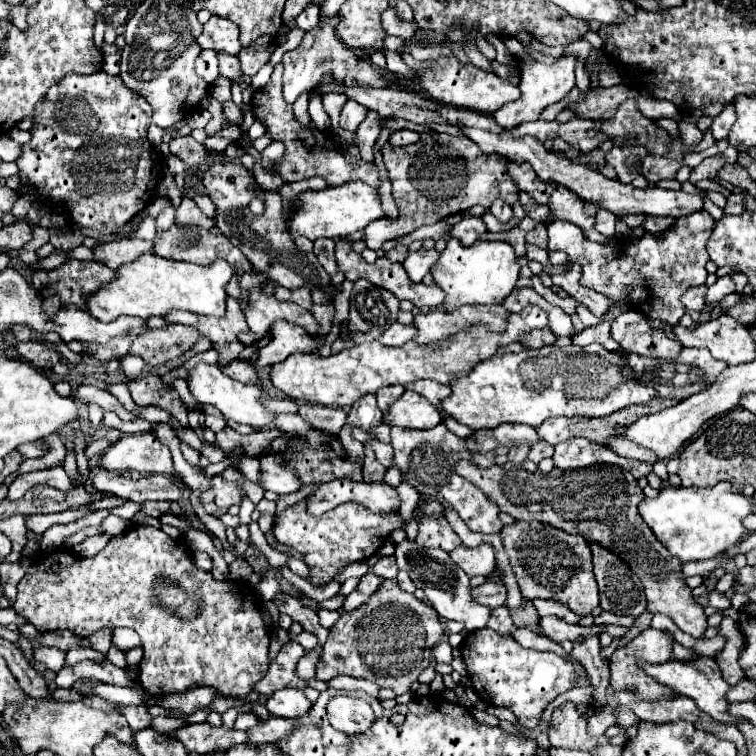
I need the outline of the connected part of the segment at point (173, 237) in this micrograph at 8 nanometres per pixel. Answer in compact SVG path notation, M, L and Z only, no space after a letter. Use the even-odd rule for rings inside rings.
M176 222L154 238L154 254L192 264L210 264L226 258L230 248L232 244L218 228L198 230L198 226L178 226Z

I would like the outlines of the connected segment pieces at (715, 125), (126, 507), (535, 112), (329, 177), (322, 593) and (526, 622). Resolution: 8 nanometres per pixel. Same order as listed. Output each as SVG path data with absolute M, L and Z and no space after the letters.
M726 104L724 110L720 112L720 116L716 116L714 122L712 122L712 134L714 134L716 140L722 140L722 138L728 136L728 130L734 124L734 118L736 118L734 106L732 104Z
M129 500L128 502L126 502L126 504L120 506L120 507L110 509L110 513L121 516L127 520L131 520L132 517L138 511L140 511L140 508L141 508L140 504Z
M506 38L502 40L504 46L508 48L508 52L514 56L524 56L522 62L524 62L524 72L522 72L522 82L520 82L520 90L522 90L522 96L506 106L502 106L498 112L494 112L494 120L504 126L504 128L514 128L522 122L528 122L528 120L538 120L542 110L548 108L550 104L554 102L560 102L574 86L576 86L576 80L574 80L574 64L576 64L576 58L574 56L564 56L560 58L556 64L552 66L546 66L546 64L540 64L536 60L532 60L520 42L516 42L516 38Z
M278 64L274 68L274 74L272 74L270 82L264 88L256 90L252 94L252 102L250 102L250 108L252 108L254 116L256 116L256 120L260 120L266 126L268 134L272 136L272 140L278 140L278 142L282 142L286 146L286 150L280 156L280 160L276 160L276 164L272 168L266 168L266 172L280 174L284 178L284 182L296 182L296 180L320 176L330 186L342 186L346 182L366 182L366 184L370 184L374 188L378 188L382 180L380 180L380 174L378 174L378 168L376 168L374 162L364 162L364 160L358 160L356 164L346 162L344 146L332 136L332 132L318 130L314 122L310 122L310 126L302 126L296 120L292 104L288 104L282 98L282 86L280 86L282 70L284 70L282 64Z
M288 566L280 568L279 572L286 581L293 584L294 588L301 590L306 596L317 603L332 598L338 594L341 587L336 581L332 581L324 586L315 587L304 578L293 573Z
M524 602L522 608L518 610L510 610L510 616L512 616L512 622L516 626L522 626L522 628L528 628L528 630L534 630L536 634L542 634L542 630L538 630L538 612L534 610L534 604L532 602Z

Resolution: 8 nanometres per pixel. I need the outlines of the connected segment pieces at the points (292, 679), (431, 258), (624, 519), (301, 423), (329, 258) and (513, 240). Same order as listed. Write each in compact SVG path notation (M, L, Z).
M288 642L280 648L278 656L270 662L268 674L254 686L262 696L272 696L280 688L298 688L304 690L306 682L296 674L296 664L302 656L302 646L296 642Z
M416 250L416 252L410 252L408 258L404 260L404 268L410 276L412 282L422 282L422 278L430 272L430 268L436 264L436 260L440 258L440 254L436 250Z
M458 462L458 474L478 486L490 502L514 520L540 520L568 534L580 534L588 542L600 542L604 548L618 554L642 580L650 614L664 614L686 634L704 638L708 628L704 608L694 600L692 590L682 576L682 562L674 558L652 534L638 514L638 504L644 492L638 480L612 464L594 464L578 470L558 470L548 474L504 470L502 466L478 468L474 462Z
M276 414L274 424L286 434L306 434L308 430L312 430L312 426L298 414Z
M318 238L316 242L314 242L314 254L318 256L318 260L320 260L320 264L324 266L324 270L330 274L332 284L334 284L334 286L340 286L346 278L344 278L344 274L338 270L334 252L335 242L333 239Z
M526 216L526 218L522 218L522 222L520 222L516 228L508 230L508 232L500 232L500 234L488 231L481 237L481 239L488 241L506 240L508 244L514 246L516 256L522 258L524 252L526 252L526 234L528 234L530 230L534 230L534 226L536 226L536 220L532 220L532 218Z

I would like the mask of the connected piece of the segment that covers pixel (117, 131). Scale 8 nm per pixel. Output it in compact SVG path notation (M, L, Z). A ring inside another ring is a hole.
M104 70L88 74L88 76L66 74L66 78L62 78L62 82L58 82L58 84L54 84L48 90L46 98L42 98L42 102L38 102L38 106L34 108L34 128L30 130L32 138L30 138L30 142L22 144L22 156L16 160L16 164L20 168L20 174L24 174L28 178L28 182L38 190L42 202L50 200L54 204L62 204L62 206L66 206L66 210L70 214L70 220L74 224L90 228L90 230L98 230L100 234L110 234L116 228L120 228L126 222L130 222L138 212L142 212L146 208L146 204L152 200L154 186L156 186L156 182L160 178L160 172L164 168L164 162L162 162L162 158L158 158L158 154L156 154L156 160L144 156L146 148L150 148L148 142L146 142L146 130L148 130L148 126L150 126L150 104L140 94L134 94L134 90L126 88L124 82L120 80L120 76L110 76Z

